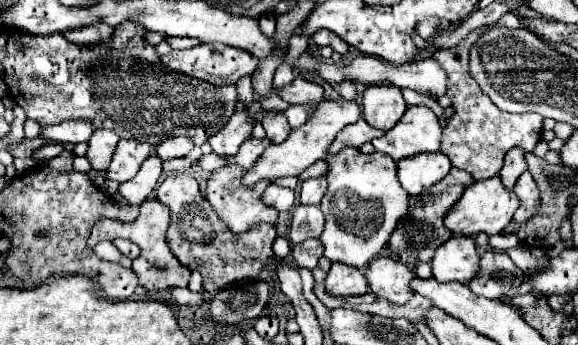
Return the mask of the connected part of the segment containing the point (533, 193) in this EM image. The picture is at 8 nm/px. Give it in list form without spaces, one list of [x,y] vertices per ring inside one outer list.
[[[526,171],[520,175],[514,193],[520,197],[520,207],[514,213],[514,221],[516,223],[524,223],[526,219],[530,219],[532,215],[536,215],[538,207],[540,207],[540,191],[536,187],[536,181],[532,179],[532,175]]]

